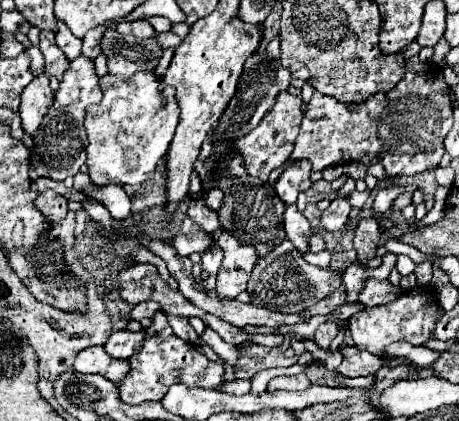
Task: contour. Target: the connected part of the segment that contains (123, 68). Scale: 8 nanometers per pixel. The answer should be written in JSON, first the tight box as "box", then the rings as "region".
{"box":[103,29,163,77],"region":[[[109,29],[103,37],[103,55],[109,61],[109,73],[131,77],[137,71],[155,71],[163,47],[157,39],[137,39],[133,35],[119,35],[115,29]]]}

